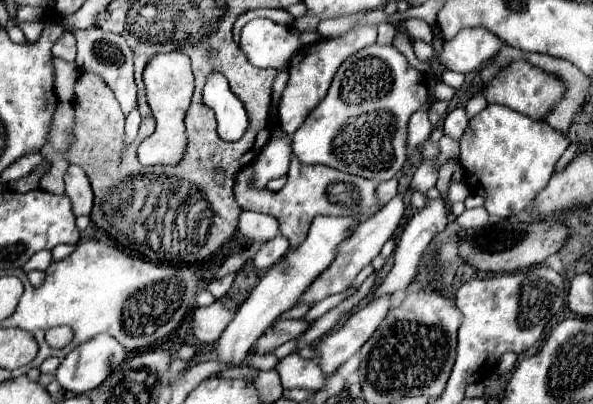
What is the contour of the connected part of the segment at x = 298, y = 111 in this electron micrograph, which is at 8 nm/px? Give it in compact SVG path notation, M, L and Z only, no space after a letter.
M365 24L365 26L357 26L355 30L351 30L343 36L321 38L315 44L299 48L297 54L289 60L289 80L281 94L281 102L279 102L279 110L277 110L281 130L291 136L303 124L307 114L325 98L325 94L331 86L331 80L333 80L337 68L343 64L343 60L347 56L355 54L357 50L373 44L375 38L377 38L377 24Z

